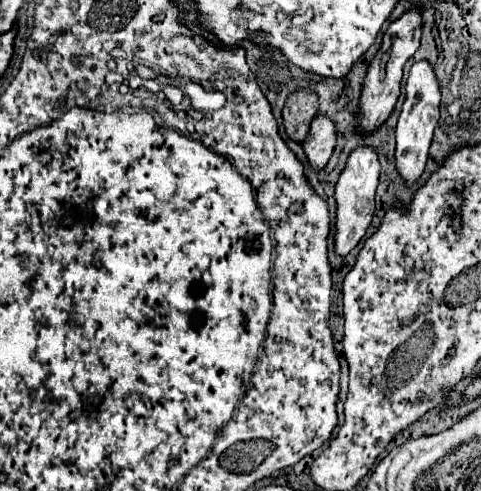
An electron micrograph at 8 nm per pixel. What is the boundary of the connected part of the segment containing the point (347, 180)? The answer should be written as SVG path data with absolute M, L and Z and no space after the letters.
M364 146L364 148L356 148L350 154L348 164L336 182L336 190L334 190L334 198L336 198L334 252L342 258L364 238L364 234L370 226L370 220L374 214L374 192L378 186L378 174L380 174L378 156L372 148Z

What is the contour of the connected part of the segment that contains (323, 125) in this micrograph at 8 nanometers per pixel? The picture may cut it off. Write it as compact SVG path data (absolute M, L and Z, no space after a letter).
M318 116L310 126L310 132L308 132L306 140L302 142L308 164L314 170L324 170L324 166L328 164L328 160L332 156L334 144L336 144L334 122L330 122L328 118Z

